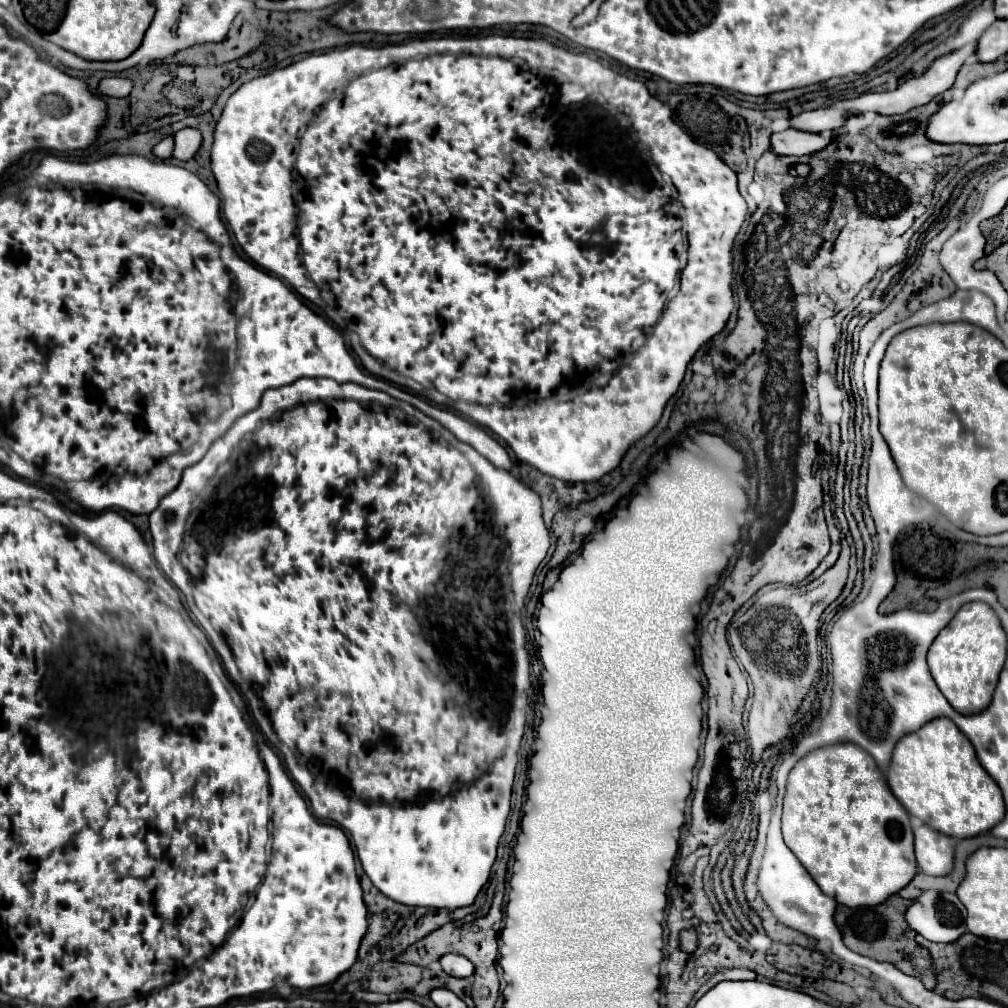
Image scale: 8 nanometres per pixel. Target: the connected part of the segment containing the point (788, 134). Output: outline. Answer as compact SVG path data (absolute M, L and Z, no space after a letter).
M794 128L774 132L770 136L770 146L772 152L784 154L784 156L804 156L804 154L814 154L830 144L830 138L814 132L800 132Z

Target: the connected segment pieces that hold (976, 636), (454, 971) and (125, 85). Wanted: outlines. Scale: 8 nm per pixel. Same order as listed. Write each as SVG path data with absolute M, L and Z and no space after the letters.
M968 602L934 638L926 660L940 692L956 712L982 712L992 700L998 676L1006 660L1006 632L986 602Z
M446 954L440 958L440 964L450 976L456 976L456 978L470 978L474 974L472 962L460 954Z
M104 78L98 84L98 94L100 96L114 96L114 98L124 98L132 90L132 82L126 78Z

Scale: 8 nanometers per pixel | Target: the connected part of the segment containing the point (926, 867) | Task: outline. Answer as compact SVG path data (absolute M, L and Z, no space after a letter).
M930 826L914 830L914 848L918 870L930 876L948 876L954 860L954 840L946 834L934 832Z

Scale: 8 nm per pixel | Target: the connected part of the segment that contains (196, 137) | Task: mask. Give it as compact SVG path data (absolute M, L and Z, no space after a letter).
M184 128L176 132L176 146L174 146L174 158L178 160L190 160L202 146L202 134L196 128Z

